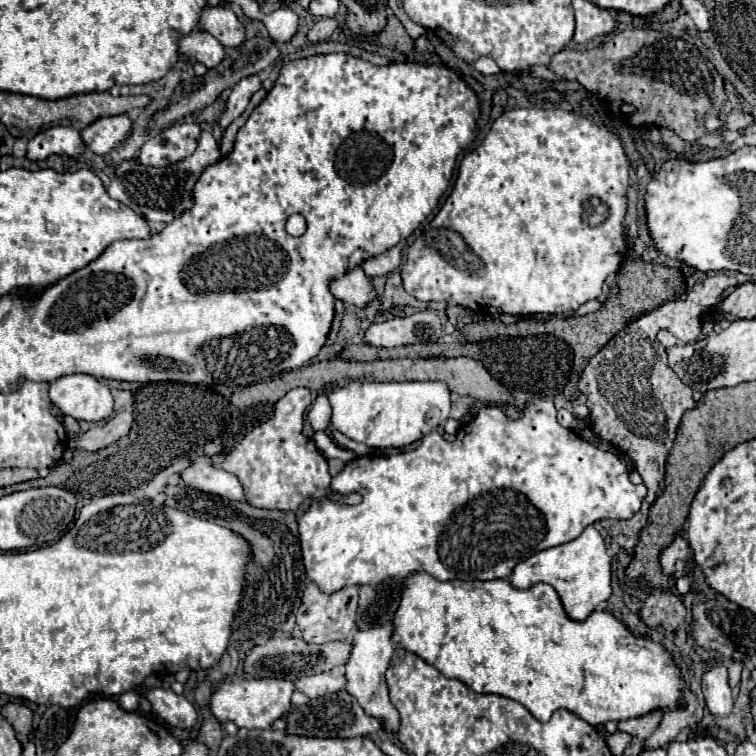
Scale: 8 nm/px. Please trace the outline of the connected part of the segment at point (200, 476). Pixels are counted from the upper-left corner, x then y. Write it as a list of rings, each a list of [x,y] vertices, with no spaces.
[[[197,455],[195,465],[181,471],[181,477],[183,477],[185,485],[189,485],[193,489],[213,493],[213,495],[219,495],[223,499],[233,499],[233,501],[245,499],[241,481],[233,473],[213,467],[207,461],[207,457],[203,457],[203,455]]]

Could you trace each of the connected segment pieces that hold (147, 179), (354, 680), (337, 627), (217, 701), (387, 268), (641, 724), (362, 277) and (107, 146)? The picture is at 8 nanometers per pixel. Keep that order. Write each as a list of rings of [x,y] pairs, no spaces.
[[[203,131],[203,139],[199,139],[197,149],[187,161],[181,161],[179,165],[171,165],[167,169],[147,169],[145,165],[139,165],[137,161],[123,161],[115,169],[115,177],[107,189],[111,199],[117,199],[119,203],[133,209],[137,215],[147,219],[149,223],[169,223],[175,219],[175,215],[191,209],[191,189],[195,181],[201,177],[203,169],[217,163],[221,159],[219,145],[215,137],[209,131]]]
[[[383,625],[383,627],[373,627],[369,631],[357,631],[353,639],[353,651],[351,657],[345,665],[345,677],[347,677],[347,693],[351,693],[363,711],[371,717],[377,717],[383,723],[383,729],[387,733],[397,733],[399,731],[399,711],[393,707],[389,701],[387,685],[385,685],[385,671],[389,665],[389,659],[395,651],[395,645],[391,641],[393,625]]]
[[[313,583],[307,585],[301,597],[301,607],[297,611],[297,625],[301,629],[301,635],[307,643],[327,643],[327,641],[337,641],[337,639],[347,639],[349,631],[355,625],[355,615],[357,615],[357,585],[343,587],[341,591],[333,595],[321,593]]]
[[[237,679],[237,681],[225,681],[221,683],[215,693],[211,695],[211,711],[213,715],[225,725],[227,721],[235,721],[237,727],[247,729],[269,729],[279,717],[287,715],[291,709],[291,695],[295,691],[295,685],[287,679]]]
[[[395,245],[393,249],[377,255],[377,257],[371,257],[367,259],[361,269],[369,275],[369,277],[381,277],[381,275],[387,275],[391,271],[395,271],[399,265],[401,265],[401,259],[403,259],[403,245]]]
[[[655,709],[647,715],[641,715],[641,717],[631,717],[627,721],[621,721],[619,723],[619,731],[625,731],[629,733],[631,737],[637,737],[641,741],[649,739],[653,735],[653,731],[659,727],[661,719],[663,719],[663,709]]]
[[[353,269],[351,273],[345,273],[337,281],[333,281],[331,293],[343,303],[355,305],[357,309],[367,309],[377,299],[371,279],[361,269]]]
[[[111,115],[95,119],[81,131],[81,137],[93,153],[105,155],[121,141],[125,141],[129,131],[131,131],[131,119],[127,115]]]

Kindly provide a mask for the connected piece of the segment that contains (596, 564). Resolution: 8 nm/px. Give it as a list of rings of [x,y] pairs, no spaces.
[[[589,525],[577,539],[539,551],[533,557],[521,561],[513,569],[509,581],[517,589],[527,589],[535,583],[551,585],[557,591],[567,617],[573,621],[583,621],[611,595],[611,557],[607,555],[605,541],[599,531]]]

